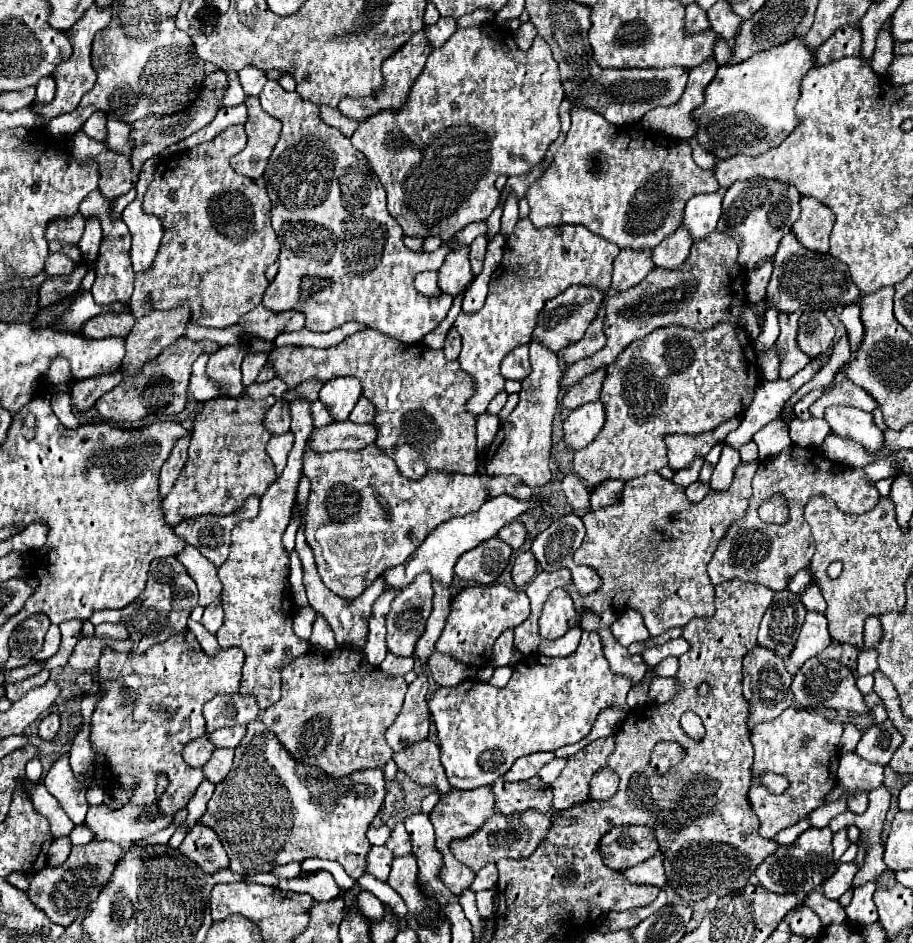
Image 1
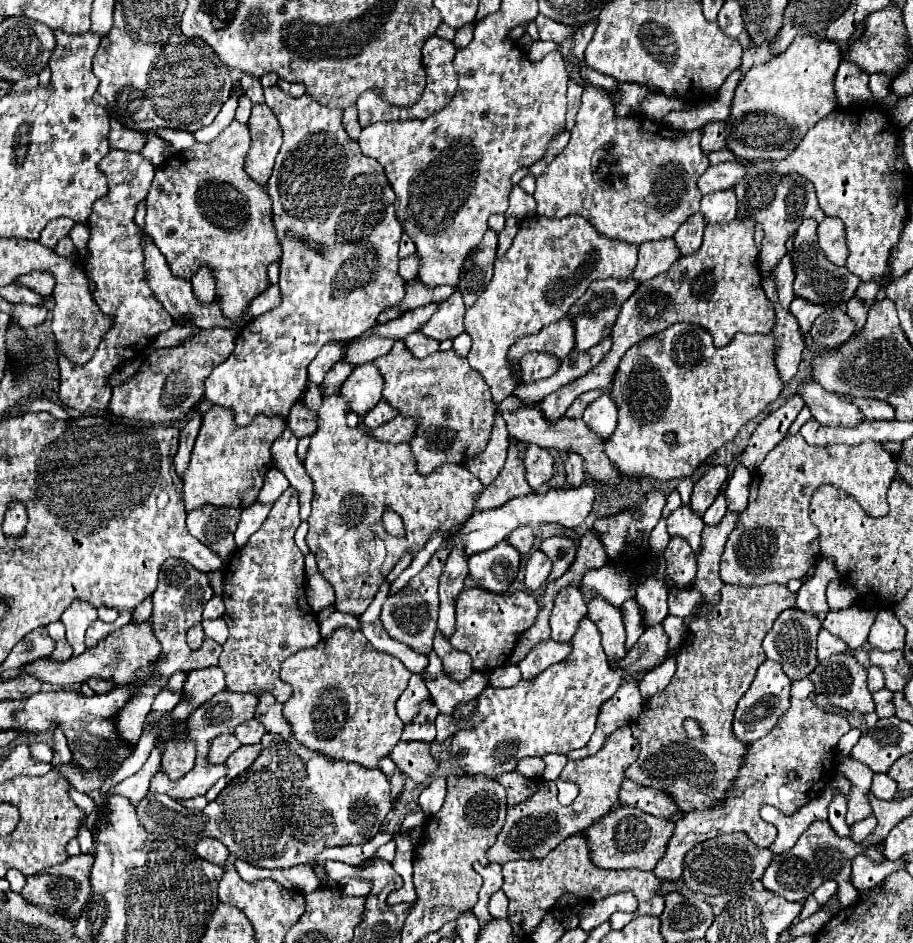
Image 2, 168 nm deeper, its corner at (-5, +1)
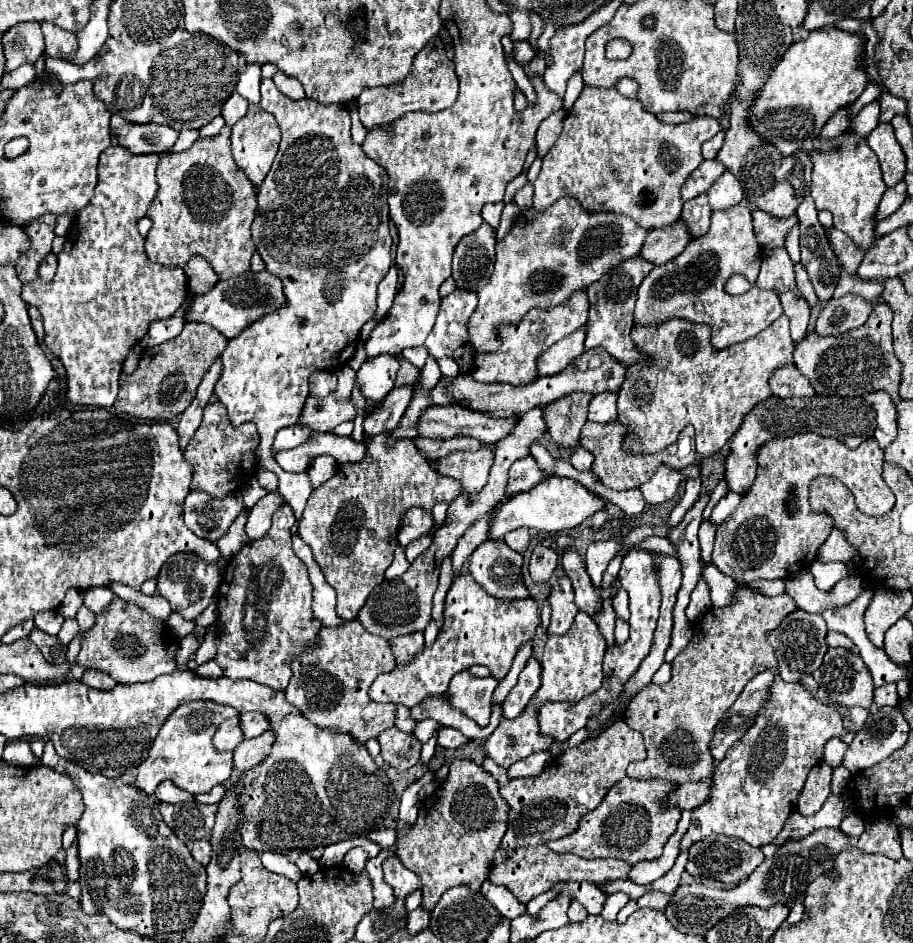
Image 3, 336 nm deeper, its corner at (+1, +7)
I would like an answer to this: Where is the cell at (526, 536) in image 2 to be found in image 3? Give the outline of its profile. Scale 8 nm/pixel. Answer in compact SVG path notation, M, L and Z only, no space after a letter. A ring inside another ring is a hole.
M527 528L513 530L513 532L509 532L509 534L505 536L505 544L507 544L511 550L521 552L521 554L527 550L529 540L531 540L531 536L529 536L529 530L527 530Z

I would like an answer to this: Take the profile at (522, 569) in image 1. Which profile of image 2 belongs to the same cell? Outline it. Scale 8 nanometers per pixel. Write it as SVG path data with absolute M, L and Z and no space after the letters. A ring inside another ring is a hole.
M535 550L525 566L525 586L529 590L539 590L551 574L551 566L551 560L541 550Z

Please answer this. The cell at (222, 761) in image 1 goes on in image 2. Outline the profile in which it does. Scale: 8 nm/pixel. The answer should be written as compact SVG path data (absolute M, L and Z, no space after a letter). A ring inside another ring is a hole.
M253 744L253 746L241 746L239 750L235 750L225 762L227 778L235 778L241 772L245 772L257 760L257 756L261 754L261 748L263 748L261 744Z

